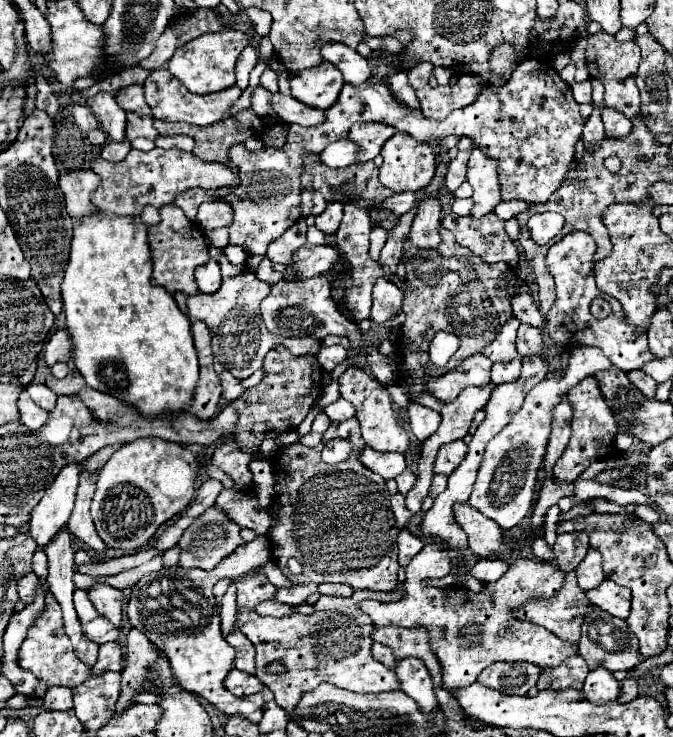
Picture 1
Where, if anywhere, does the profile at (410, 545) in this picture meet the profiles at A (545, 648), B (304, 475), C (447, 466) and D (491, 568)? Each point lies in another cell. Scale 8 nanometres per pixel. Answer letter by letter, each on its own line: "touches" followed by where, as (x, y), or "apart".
A: touches (415, 554)
B: touches (396, 547)
C: apart
D: apart

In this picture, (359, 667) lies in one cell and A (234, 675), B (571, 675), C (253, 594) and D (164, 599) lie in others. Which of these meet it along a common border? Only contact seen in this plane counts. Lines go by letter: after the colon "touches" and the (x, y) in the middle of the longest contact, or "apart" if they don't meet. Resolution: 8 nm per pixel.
A: touches (260, 680)
B: apart
C: touches (243, 609)
D: touches (271, 691)

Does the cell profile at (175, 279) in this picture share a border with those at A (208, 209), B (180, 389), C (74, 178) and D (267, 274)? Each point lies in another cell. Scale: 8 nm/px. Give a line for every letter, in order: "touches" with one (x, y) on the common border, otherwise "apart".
A: touches (198, 226)
B: touches (151, 265)
C: apart
D: apart

